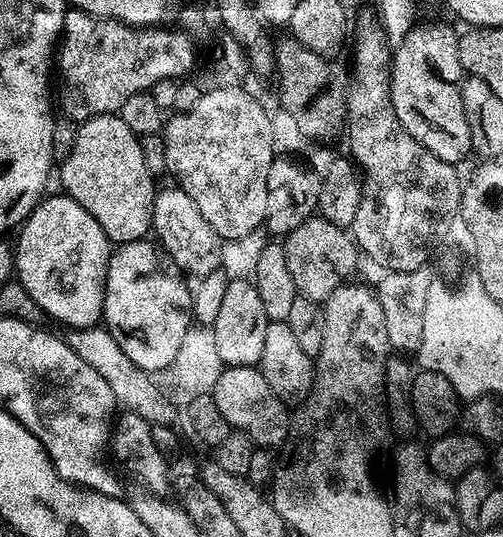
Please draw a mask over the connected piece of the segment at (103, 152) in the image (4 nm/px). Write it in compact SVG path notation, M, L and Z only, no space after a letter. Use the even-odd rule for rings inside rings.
M121 115L94 116L81 121L74 134L72 150L61 164L61 191L80 202L80 206L100 222L111 245L145 240L151 235L156 180L148 166L144 166L141 139L124 126Z

